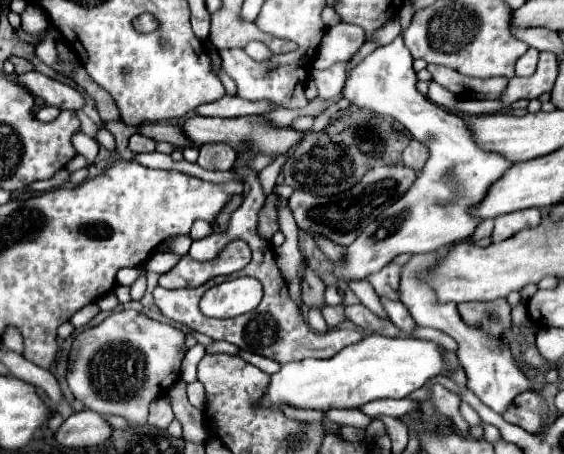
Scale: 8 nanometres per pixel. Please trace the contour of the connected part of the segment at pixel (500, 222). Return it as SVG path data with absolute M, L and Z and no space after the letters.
M529 209L529 211L515 211L509 215L501 215L495 219L495 229L493 229L493 241L503 241L523 229L537 227L541 223L541 211L539 209Z

